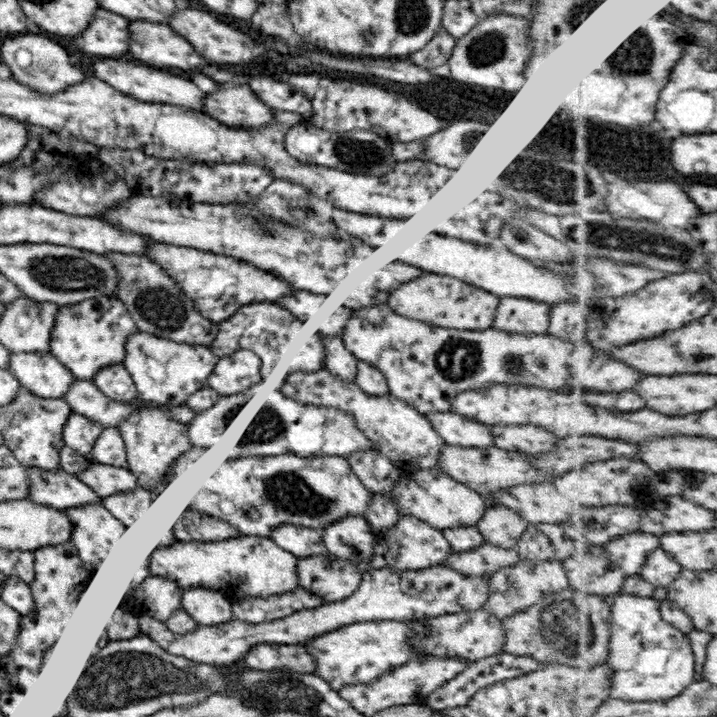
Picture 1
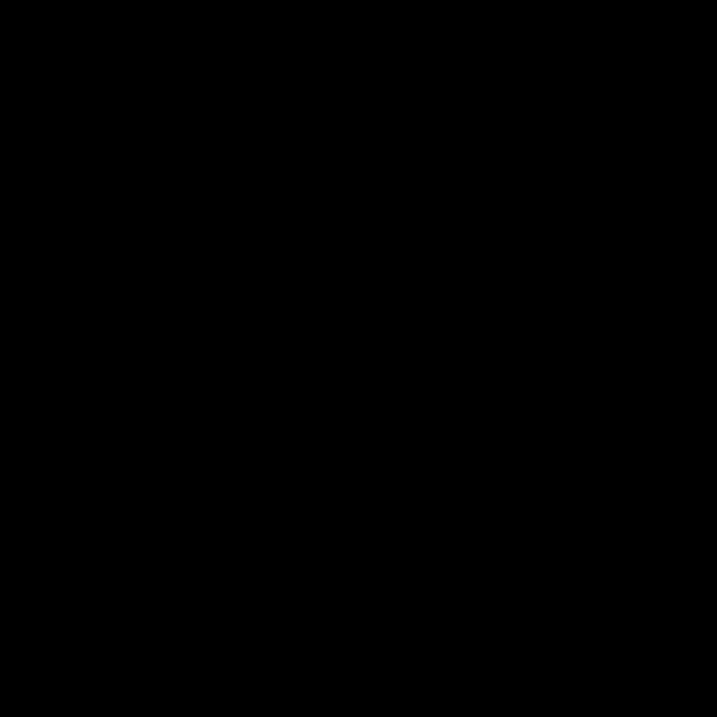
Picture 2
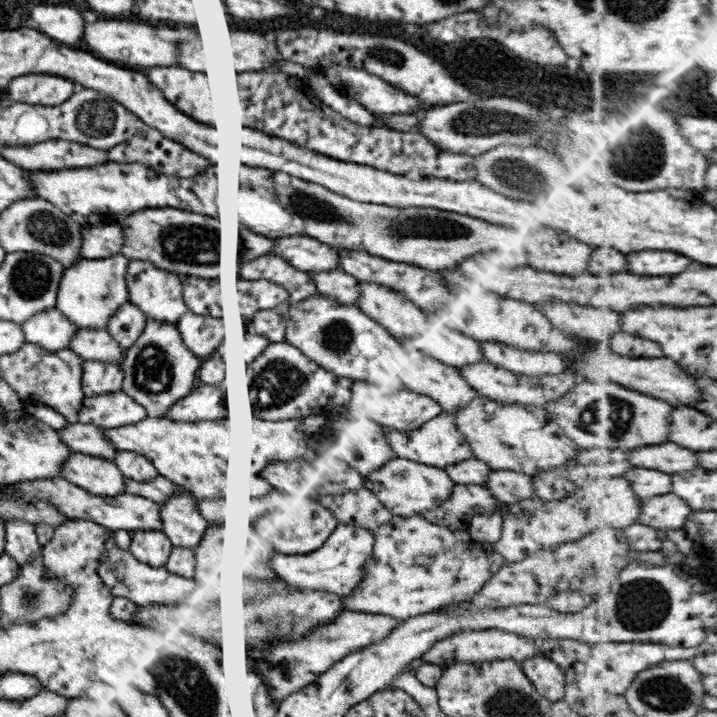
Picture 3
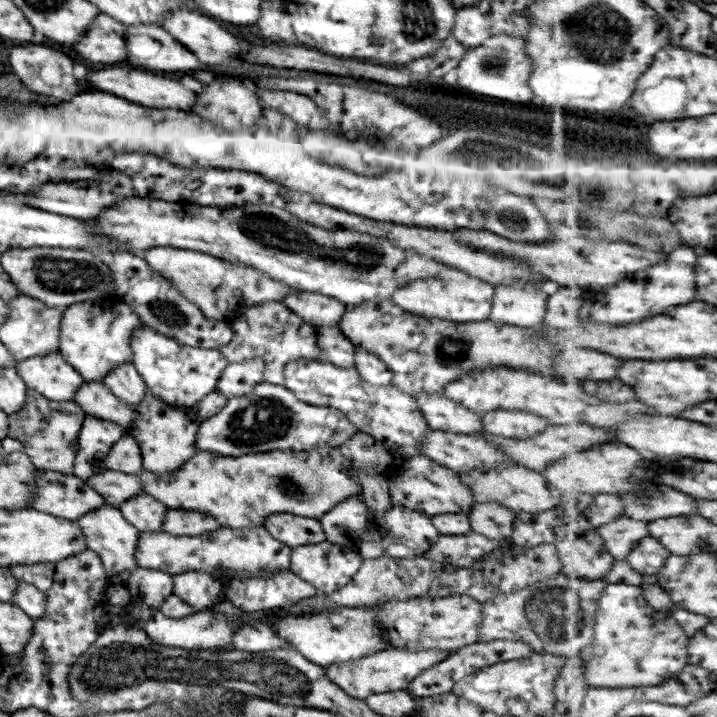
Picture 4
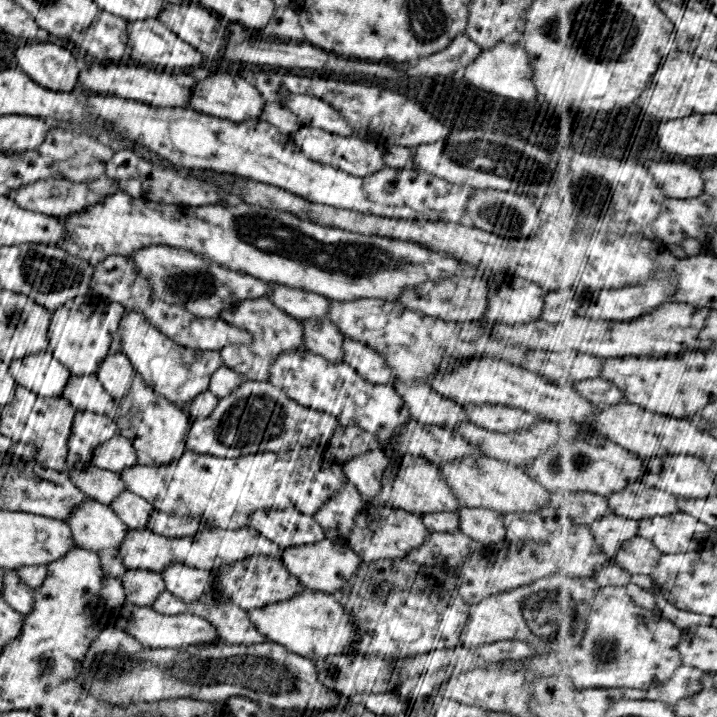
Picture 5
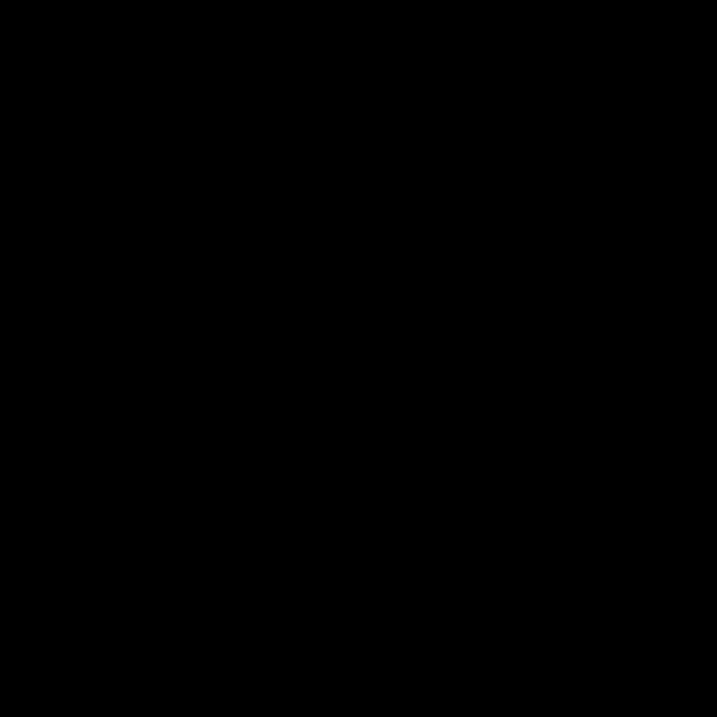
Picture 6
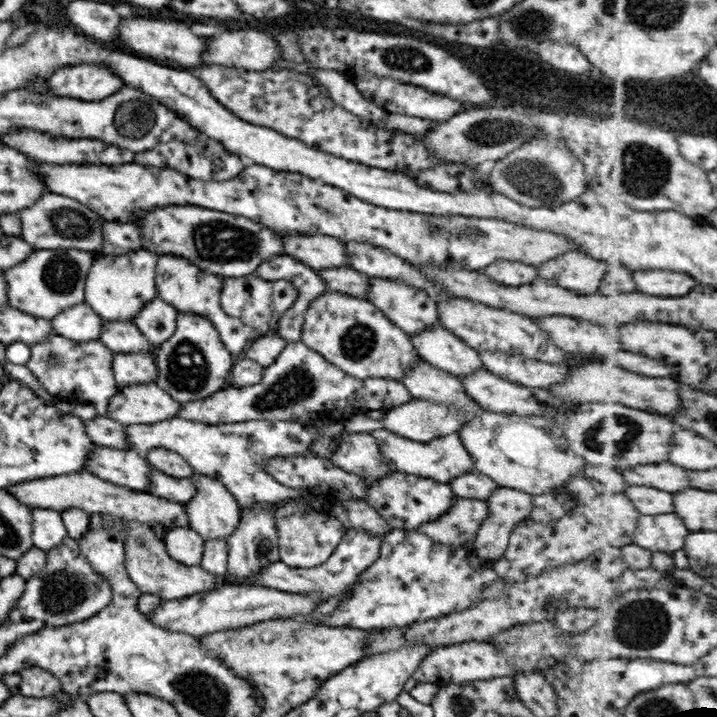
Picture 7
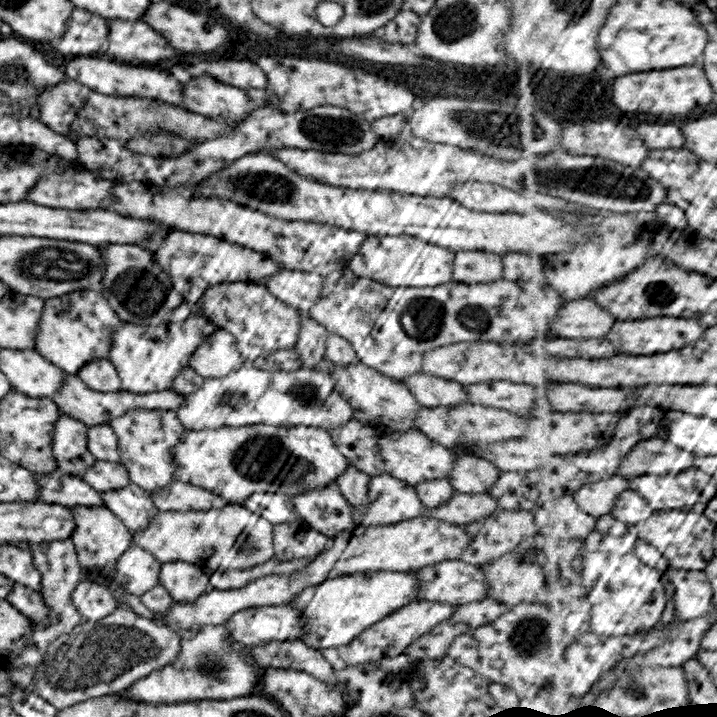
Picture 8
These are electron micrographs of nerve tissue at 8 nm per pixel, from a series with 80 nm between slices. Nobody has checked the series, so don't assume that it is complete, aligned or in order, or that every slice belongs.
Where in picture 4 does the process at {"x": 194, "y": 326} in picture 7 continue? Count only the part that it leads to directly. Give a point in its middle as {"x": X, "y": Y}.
{"x": 166, "y": 436}

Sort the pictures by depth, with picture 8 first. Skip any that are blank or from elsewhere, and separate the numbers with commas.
8, 1, 4, 5, 3, 7

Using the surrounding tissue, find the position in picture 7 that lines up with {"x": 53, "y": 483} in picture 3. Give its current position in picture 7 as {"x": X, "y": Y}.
{"x": 87, "y": 480}

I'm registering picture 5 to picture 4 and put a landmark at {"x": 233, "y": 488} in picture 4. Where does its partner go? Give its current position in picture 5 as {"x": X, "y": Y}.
{"x": 226, "y": 488}

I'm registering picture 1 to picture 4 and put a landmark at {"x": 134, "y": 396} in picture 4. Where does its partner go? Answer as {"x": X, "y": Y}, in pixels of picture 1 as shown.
{"x": 120, "y": 390}

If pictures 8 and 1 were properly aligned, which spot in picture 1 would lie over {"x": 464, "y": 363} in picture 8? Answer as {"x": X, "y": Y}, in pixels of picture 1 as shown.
{"x": 499, "y": 410}

